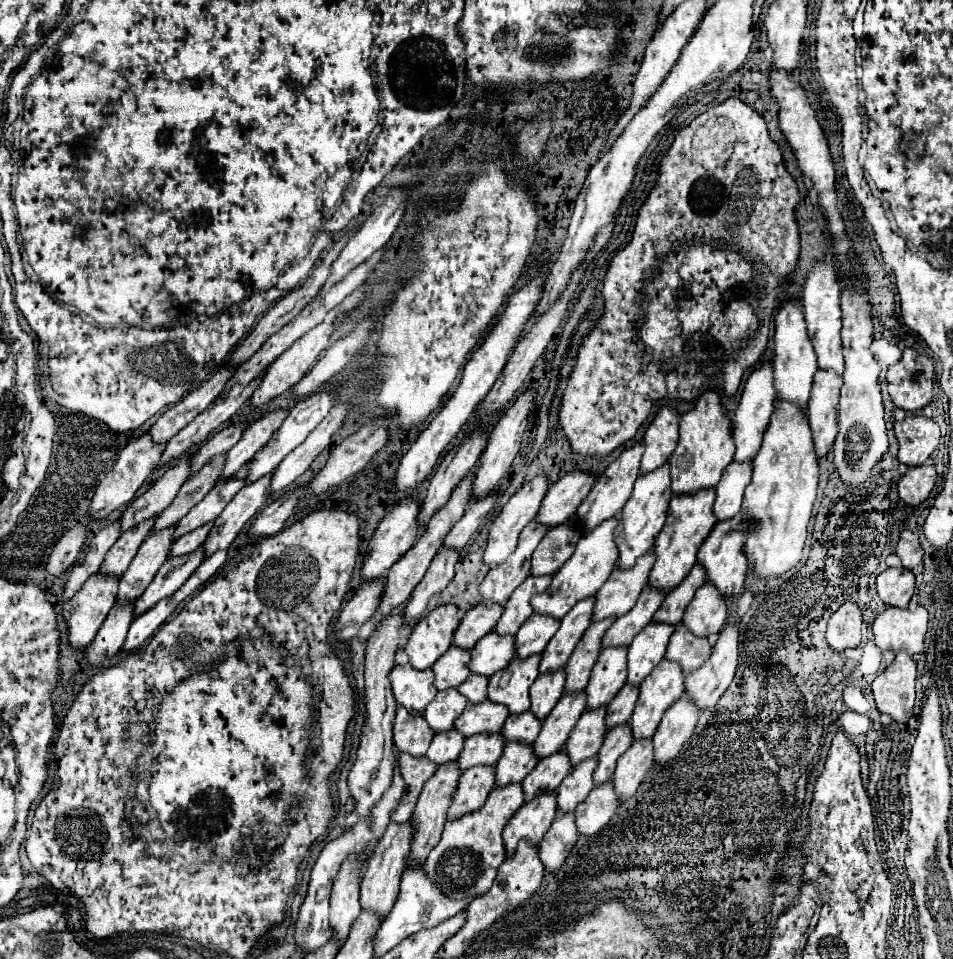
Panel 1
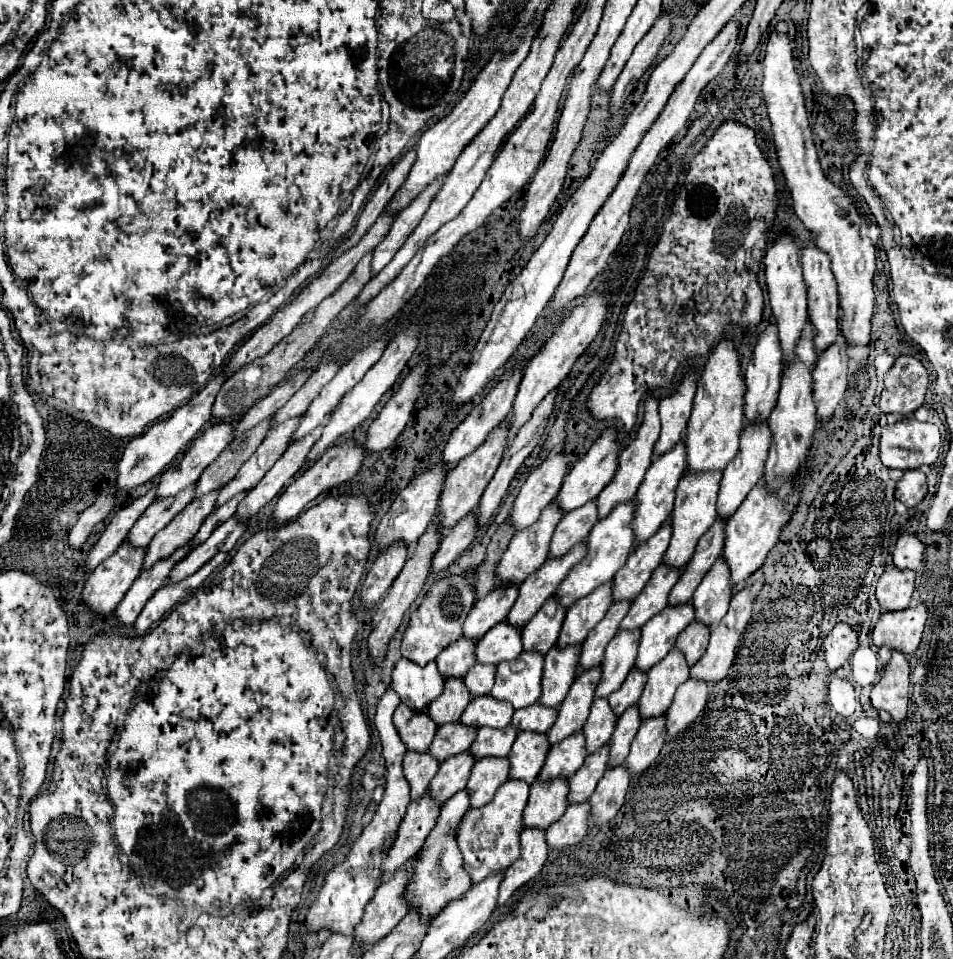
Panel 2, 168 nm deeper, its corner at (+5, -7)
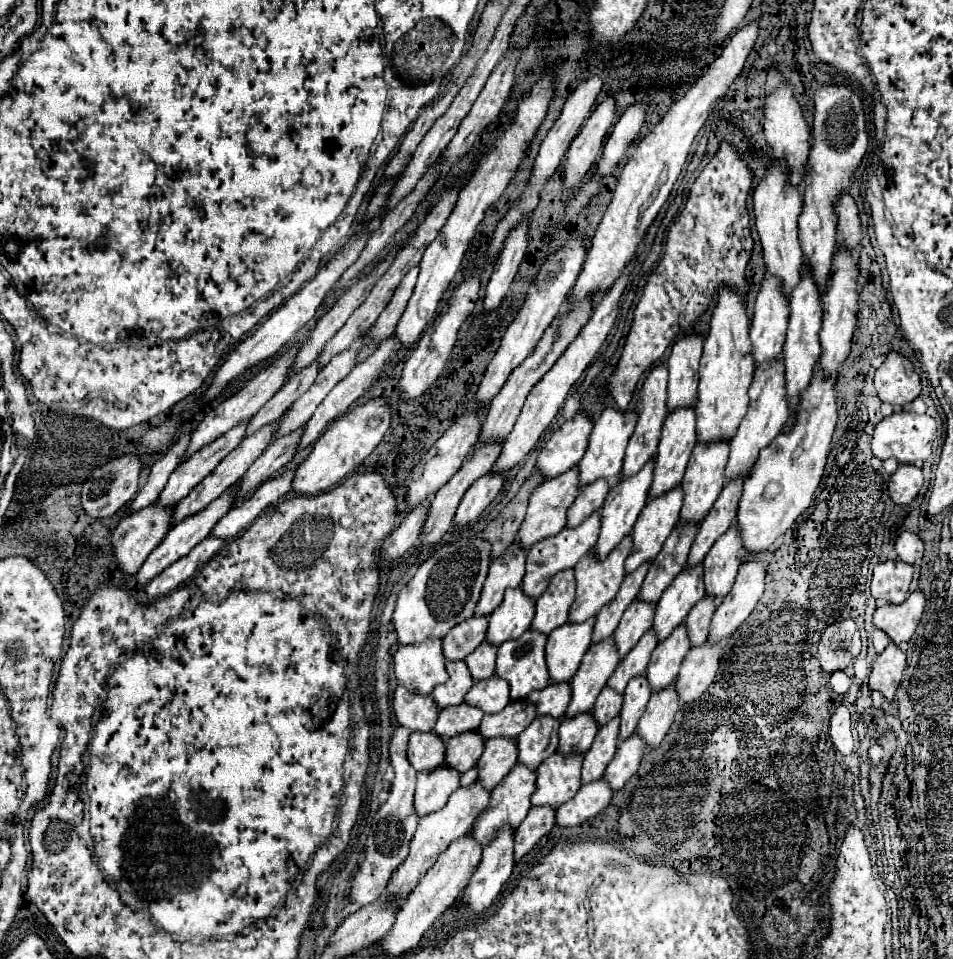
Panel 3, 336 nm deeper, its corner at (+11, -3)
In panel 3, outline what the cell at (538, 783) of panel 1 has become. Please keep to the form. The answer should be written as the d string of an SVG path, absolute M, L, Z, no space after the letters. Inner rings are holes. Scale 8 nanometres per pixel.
M580 713L564 717L560 725L560 747L558 753L586 753L598 733L598 723L592 713Z

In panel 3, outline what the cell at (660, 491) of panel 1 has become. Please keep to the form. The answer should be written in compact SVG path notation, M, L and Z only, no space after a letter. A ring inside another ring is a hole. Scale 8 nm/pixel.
M680 407L676 411L672 411L666 417L664 427L662 427L662 437L660 437L660 445L658 445L658 453L656 453L656 469L654 469L654 481L650 487L650 497L658 497L658 495L670 491L672 487L676 487L680 483L696 441L698 439L696 439L696 411L694 411L694 407Z

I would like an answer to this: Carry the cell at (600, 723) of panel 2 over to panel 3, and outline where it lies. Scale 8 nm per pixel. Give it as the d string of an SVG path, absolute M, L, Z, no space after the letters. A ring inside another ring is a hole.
M604 687L592 709L598 725L606 725L612 717L616 717L622 711L622 703L624 703L624 697L620 693L616 693L610 687Z

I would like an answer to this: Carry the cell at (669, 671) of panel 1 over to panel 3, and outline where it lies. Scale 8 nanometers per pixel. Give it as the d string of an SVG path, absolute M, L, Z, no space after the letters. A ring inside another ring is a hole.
M680 623L668 635L668 639L664 639L656 645L656 649L652 651L652 659L648 663L648 669L646 669L648 683L652 685L654 691L664 689L676 681L678 671L680 671L680 663L690 647L692 645L690 645L684 623Z

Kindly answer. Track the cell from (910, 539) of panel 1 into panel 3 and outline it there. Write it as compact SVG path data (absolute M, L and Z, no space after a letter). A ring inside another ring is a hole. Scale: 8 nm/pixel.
M910 531L900 533L894 547L896 547L898 557L900 557L902 561L910 563L910 565L914 565L916 561L920 561L922 555L924 555L924 543L920 541L918 535L914 535L914 533L910 533Z

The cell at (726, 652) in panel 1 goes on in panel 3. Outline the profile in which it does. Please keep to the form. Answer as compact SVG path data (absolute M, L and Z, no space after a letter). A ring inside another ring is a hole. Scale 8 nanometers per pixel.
M752 559L740 565L732 591L722 599L714 613L708 639L726 639L738 629L740 623L748 619L764 593L764 577L764 561Z

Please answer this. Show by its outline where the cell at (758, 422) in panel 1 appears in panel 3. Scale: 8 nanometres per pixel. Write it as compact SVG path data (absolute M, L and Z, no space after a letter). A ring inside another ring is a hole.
M766 271L762 279L762 289L756 297L754 319L750 329L752 355L756 363L772 361L782 353L788 317L790 303L782 291L782 281Z

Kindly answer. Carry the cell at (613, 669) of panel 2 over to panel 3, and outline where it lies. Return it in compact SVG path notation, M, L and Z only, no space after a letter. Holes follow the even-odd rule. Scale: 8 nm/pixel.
M638 597L624 611L618 629L614 631L614 639L618 645L620 657L624 657L638 643L638 639L652 627L654 611L656 611L654 603L640 601Z

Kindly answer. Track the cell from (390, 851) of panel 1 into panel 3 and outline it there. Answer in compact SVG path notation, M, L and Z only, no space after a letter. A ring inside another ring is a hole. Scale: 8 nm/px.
M442 765L436 767L436 771L422 771L418 773L416 783L416 813L428 815L432 811L438 811L446 805L452 791L460 787L460 771Z

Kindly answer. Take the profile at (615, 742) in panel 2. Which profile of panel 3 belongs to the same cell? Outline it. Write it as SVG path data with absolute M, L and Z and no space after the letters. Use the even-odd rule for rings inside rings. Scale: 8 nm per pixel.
M644 675L634 677L626 691L624 691L624 707L622 707L622 723L620 723L620 739L628 739L628 735L634 733L638 719L646 711L648 699L652 695L652 687Z

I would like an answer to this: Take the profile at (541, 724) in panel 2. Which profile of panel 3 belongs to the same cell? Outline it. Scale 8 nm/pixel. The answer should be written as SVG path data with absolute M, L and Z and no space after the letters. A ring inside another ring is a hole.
M550 683L540 691L532 691L532 695L528 695L528 701L538 707L540 715L552 715L560 719L560 715L564 717L568 709L570 695L570 683Z

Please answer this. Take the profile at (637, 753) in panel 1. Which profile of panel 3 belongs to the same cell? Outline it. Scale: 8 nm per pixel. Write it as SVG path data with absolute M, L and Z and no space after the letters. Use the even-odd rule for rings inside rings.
M674 683L652 693L650 703L636 727L636 733L640 733L648 749L658 747L662 743L678 709L680 709L680 697L676 693Z

